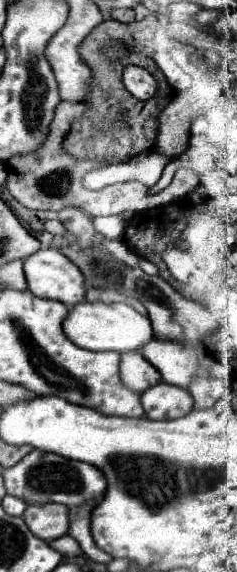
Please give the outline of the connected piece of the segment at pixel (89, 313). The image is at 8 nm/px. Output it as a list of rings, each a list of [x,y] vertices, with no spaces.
[[[89,303],[69,307],[69,315],[63,321],[65,335],[81,349],[89,351],[141,351],[153,337],[153,327],[147,315],[141,315],[125,303]]]

